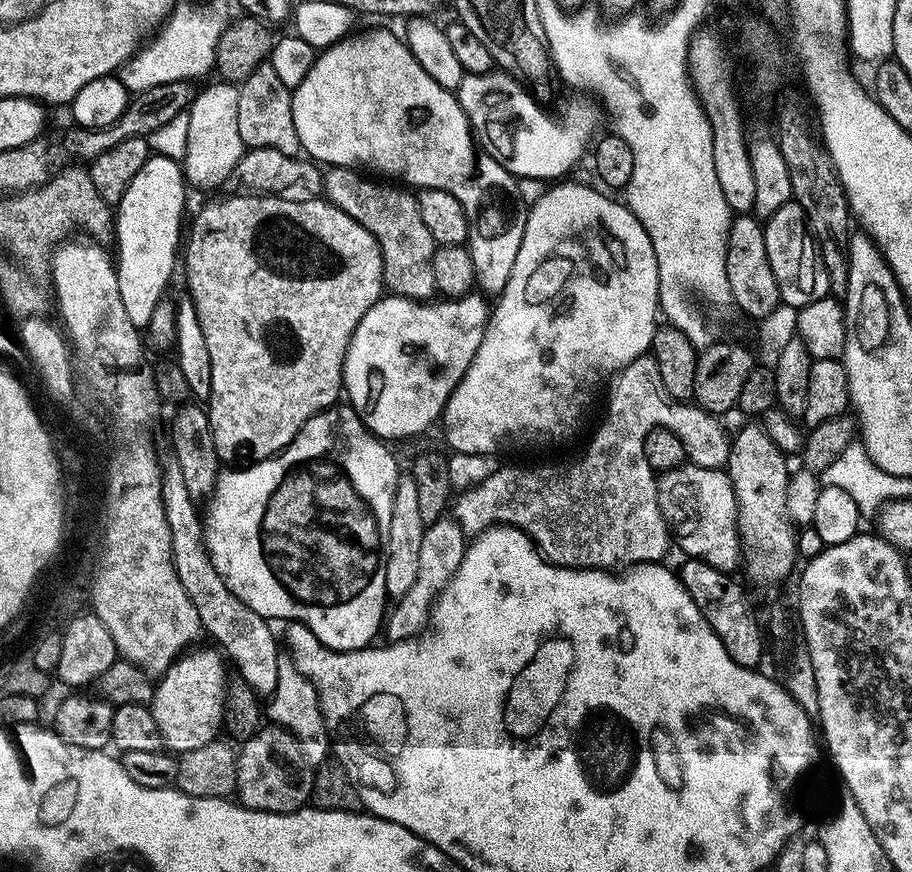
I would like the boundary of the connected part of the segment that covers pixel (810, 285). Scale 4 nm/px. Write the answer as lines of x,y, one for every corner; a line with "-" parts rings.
795,202
782,206
778,210
774,210
774,214
770,214
770,218
763,221
763,225
766,238
766,258
770,258
770,270
774,270
781,301
785,305
789,304
792,310
799,310
810,306
810,302
818,302
822,297
829,295
828,271
824,269
816,237
808,228
808,216
802,210
802,206
798,206

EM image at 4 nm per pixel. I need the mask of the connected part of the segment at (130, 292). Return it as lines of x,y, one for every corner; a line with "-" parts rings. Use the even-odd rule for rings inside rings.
152,154
142,170
134,174
134,182
126,186
126,194
122,194
120,203
115,205
114,263
125,302
145,300
146,305
152,306
165,295
164,287
172,271
175,268
177,271
178,253
182,248
180,219
184,216
184,188
183,167
175,160

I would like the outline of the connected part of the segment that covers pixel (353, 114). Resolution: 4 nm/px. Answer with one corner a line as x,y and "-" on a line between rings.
376,28
365,36
354,36
323,49
313,59
306,78
292,89
294,130
298,130
301,149
324,166
369,168
364,170
384,178
401,176
405,185
416,190
437,188
454,194
466,214
466,247
470,262
474,262
476,288
485,297
499,297
506,282
510,282
514,258
518,258
518,246
522,246
524,233
525,217
516,209
517,177
483,152
460,101
418,66
414,54
401,37
399,40
384,28

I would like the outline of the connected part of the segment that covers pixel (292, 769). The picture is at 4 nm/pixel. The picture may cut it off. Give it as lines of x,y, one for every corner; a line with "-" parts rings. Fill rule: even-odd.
269,723
261,726
249,740
243,741
238,748
238,782
234,793
235,799
244,807
255,812
273,812
286,814
297,812
305,807
314,796
314,766
302,754
302,746
293,732
287,732
279,724

